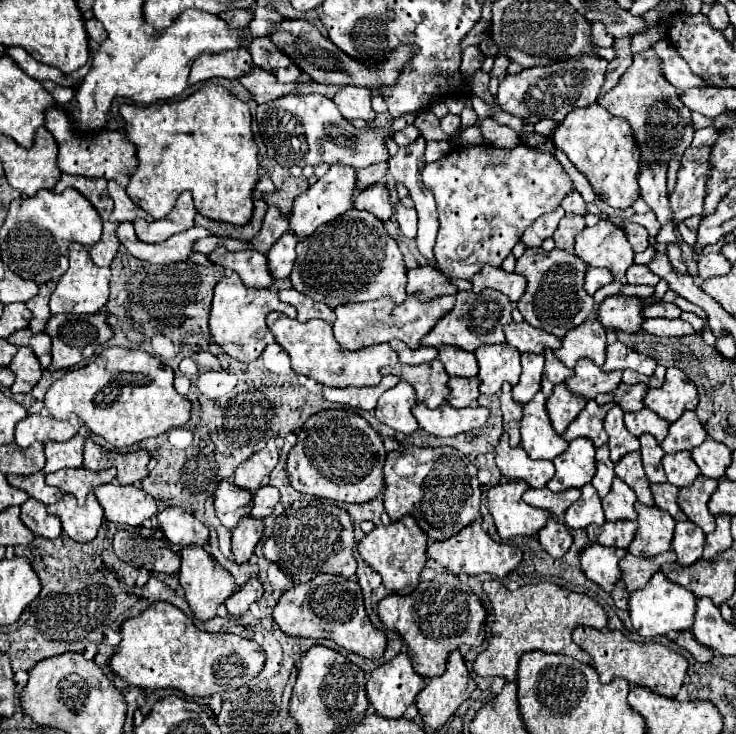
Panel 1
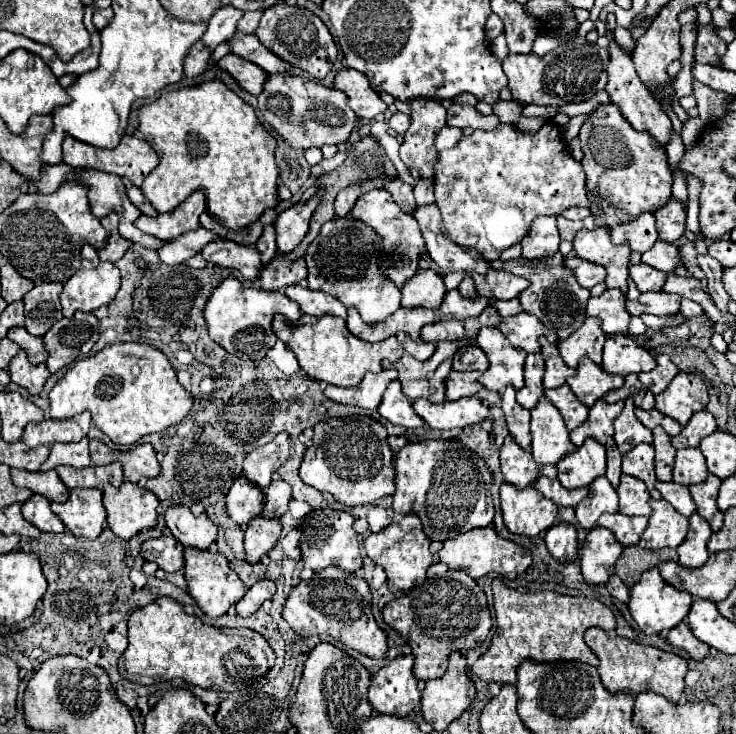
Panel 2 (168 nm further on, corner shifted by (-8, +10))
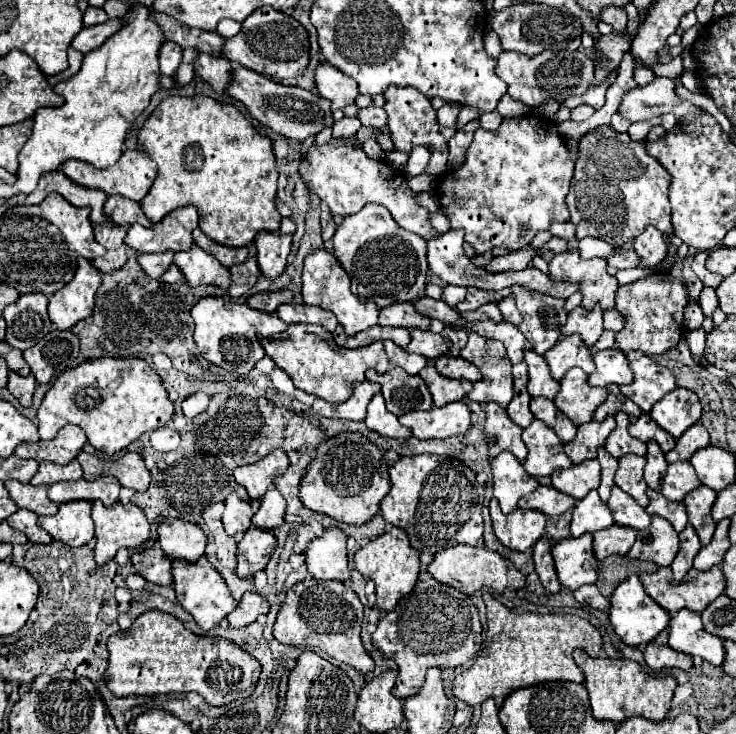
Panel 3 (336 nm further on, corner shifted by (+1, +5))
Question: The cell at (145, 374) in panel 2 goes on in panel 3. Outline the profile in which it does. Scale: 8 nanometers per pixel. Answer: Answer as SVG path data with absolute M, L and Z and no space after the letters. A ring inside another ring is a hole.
M97 357L61 373L53 381L39 405L37 419L41 439L51 439L63 425L73 423L87 433L87 439L95 449L115 455L143 433L163 427L173 417L173 411L175 405L161 385L157 371L143 359Z

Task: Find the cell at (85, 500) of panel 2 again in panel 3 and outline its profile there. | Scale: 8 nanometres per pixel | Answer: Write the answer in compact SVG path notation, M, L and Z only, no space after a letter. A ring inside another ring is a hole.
M69 501L59 505L55 515L39 517L39 525L69 547L81 547L93 539L93 519L89 501Z

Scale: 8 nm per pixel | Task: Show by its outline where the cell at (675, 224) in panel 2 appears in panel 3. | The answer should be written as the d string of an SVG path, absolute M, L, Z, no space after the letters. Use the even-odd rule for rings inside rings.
M649 225L635 241L635 253L641 257L643 265L647 267L655 267L657 263L661 263L661 259L667 253L665 241L663 241L663 233L659 233L659 229L655 229L653 225Z

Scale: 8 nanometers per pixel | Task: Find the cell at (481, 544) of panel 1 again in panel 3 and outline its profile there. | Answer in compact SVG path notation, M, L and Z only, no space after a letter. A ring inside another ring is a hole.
M471 545L447 547L447 549L439 551L439 553L435 553L435 559L429 563L427 571L437 581L447 583L447 585L453 585L455 589L459 589L465 595L473 595L481 587L491 587L495 593L505 593L507 589L517 591L517 589L521 589L525 585L523 573L519 573L509 559L505 561L499 553L489 551L483 545L477 545L477 547L471 547Z

